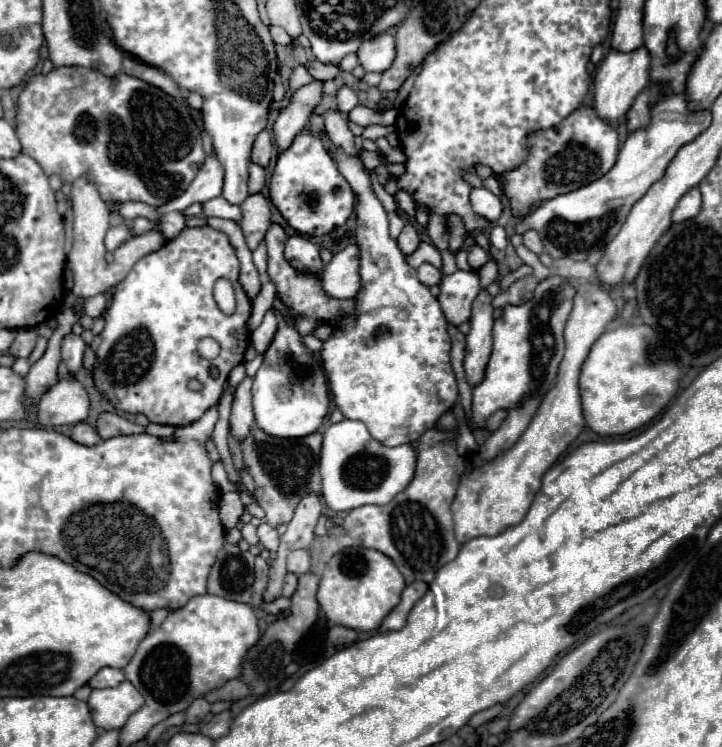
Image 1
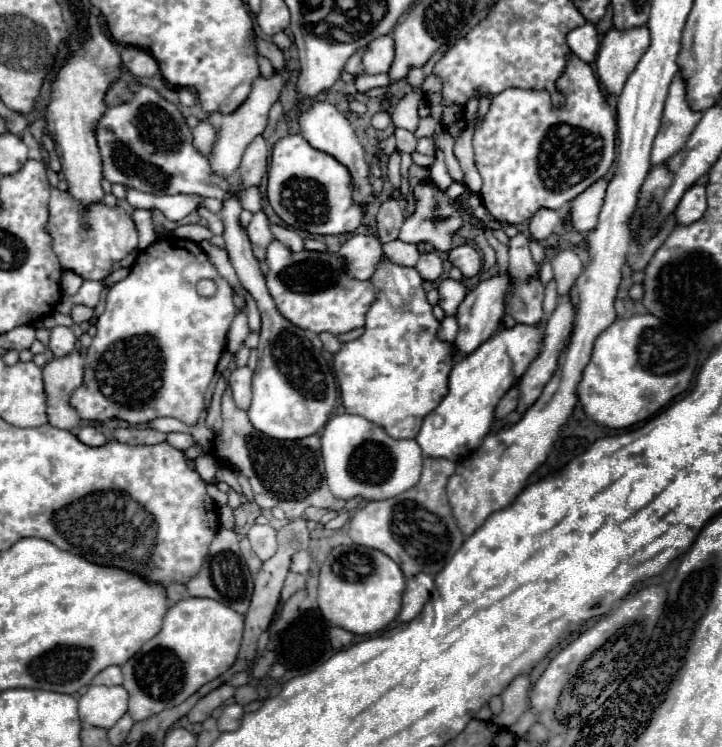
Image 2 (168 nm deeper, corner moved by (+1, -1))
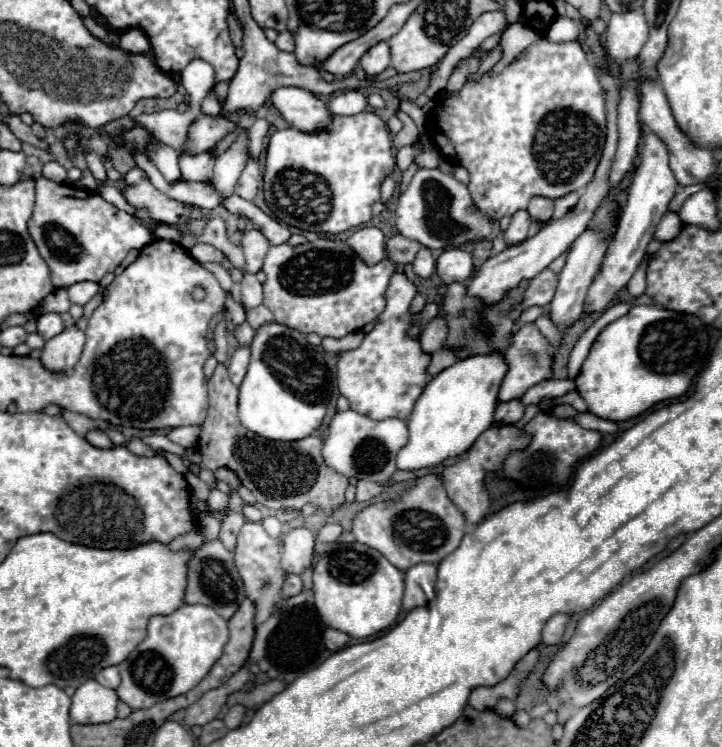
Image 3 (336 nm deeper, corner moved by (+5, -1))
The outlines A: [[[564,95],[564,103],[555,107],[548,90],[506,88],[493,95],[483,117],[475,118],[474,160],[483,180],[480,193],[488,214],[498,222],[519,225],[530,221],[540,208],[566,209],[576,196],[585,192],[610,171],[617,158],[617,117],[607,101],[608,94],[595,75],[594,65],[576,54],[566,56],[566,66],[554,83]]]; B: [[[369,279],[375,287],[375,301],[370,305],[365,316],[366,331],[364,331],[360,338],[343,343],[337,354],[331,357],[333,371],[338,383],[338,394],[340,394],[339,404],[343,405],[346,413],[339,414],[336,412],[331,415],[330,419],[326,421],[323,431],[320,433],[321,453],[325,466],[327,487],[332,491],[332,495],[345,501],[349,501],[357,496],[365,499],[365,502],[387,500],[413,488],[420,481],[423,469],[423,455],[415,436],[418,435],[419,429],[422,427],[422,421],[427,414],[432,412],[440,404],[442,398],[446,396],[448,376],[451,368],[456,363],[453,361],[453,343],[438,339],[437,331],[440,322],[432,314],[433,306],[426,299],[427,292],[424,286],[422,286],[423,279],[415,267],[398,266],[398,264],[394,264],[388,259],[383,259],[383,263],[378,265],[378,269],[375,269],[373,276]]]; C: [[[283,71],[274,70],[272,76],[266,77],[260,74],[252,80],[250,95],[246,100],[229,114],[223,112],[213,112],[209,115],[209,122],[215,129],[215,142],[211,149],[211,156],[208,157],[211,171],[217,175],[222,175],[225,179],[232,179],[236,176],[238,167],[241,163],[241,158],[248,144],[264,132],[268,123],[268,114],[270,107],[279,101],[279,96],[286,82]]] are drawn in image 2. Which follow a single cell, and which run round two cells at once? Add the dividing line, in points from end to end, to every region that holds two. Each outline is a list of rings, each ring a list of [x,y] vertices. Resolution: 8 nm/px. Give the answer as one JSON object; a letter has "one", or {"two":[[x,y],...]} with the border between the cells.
{"A":"one","B":{"two":[[346,413],[362,415],[371,422],[377,423],[393,437],[414,439]]},"C":"one"}

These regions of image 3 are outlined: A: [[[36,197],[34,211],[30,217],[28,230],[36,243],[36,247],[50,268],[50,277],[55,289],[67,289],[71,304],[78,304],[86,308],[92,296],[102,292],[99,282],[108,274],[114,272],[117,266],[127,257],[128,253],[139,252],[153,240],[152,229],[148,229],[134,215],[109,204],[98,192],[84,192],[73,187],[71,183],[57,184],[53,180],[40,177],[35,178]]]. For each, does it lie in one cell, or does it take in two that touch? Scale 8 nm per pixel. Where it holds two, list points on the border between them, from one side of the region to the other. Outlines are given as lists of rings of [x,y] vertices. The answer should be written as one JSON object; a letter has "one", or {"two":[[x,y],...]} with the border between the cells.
{"A":{"two":[[97,283],[90,280],[78,281],[67,289]]}}

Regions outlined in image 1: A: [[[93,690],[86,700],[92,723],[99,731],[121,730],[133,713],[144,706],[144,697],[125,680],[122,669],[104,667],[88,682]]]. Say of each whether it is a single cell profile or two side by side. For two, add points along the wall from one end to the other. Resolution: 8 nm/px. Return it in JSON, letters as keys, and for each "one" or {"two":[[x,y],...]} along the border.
{"A":{"two":[[125,680],[116,686],[93,689]]}}

